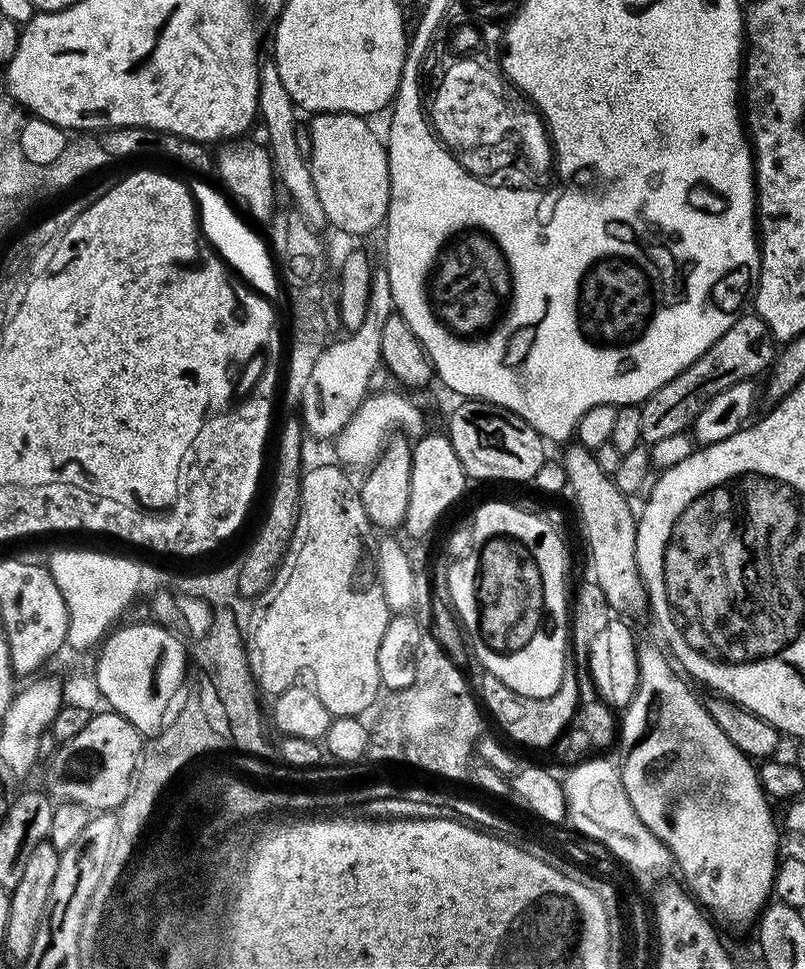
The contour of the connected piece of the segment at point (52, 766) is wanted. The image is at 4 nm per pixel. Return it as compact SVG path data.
M111 710L97 711L90 718L90 723L70 742L59 745L52 755L47 757L48 769L44 772L46 791L49 796L65 804L81 804L93 813L111 812L119 809L126 802L132 789L137 767L141 760L142 734L133 724L126 722L118 713Z

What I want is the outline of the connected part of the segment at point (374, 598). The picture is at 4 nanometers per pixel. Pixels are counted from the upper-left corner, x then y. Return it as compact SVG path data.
M333 463L309 467L300 477L300 524L304 541L292 564L292 573L280 589L275 589L276 597L256 624L256 654L254 650L251 669L259 691L269 694L291 688L297 683L299 676L296 675L305 672L312 679L309 681L318 698L322 698L322 706L330 710L332 717L360 718L382 692L378 678L378 646L382 646L382 634L386 634L390 613L379 580L369 579L365 588L356 589L356 571L368 544L368 532L371 533L373 527L354 480L352 484L348 472L339 463Z

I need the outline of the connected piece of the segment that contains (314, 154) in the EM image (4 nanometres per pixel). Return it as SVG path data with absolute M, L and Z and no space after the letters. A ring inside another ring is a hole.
M322 112L311 117L312 125L306 128L310 138L310 151L307 152L308 169L312 171L312 181L314 190L318 190L318 202L322 202L324 219L330 225L333 224L340 232L349 232L352 236L364 236L367 232L372 232L381 227L388 218L388 203L390 202L390 166L388 165L388 150L385 141L368 125L369 121L363 116L351 116L349 112Z

